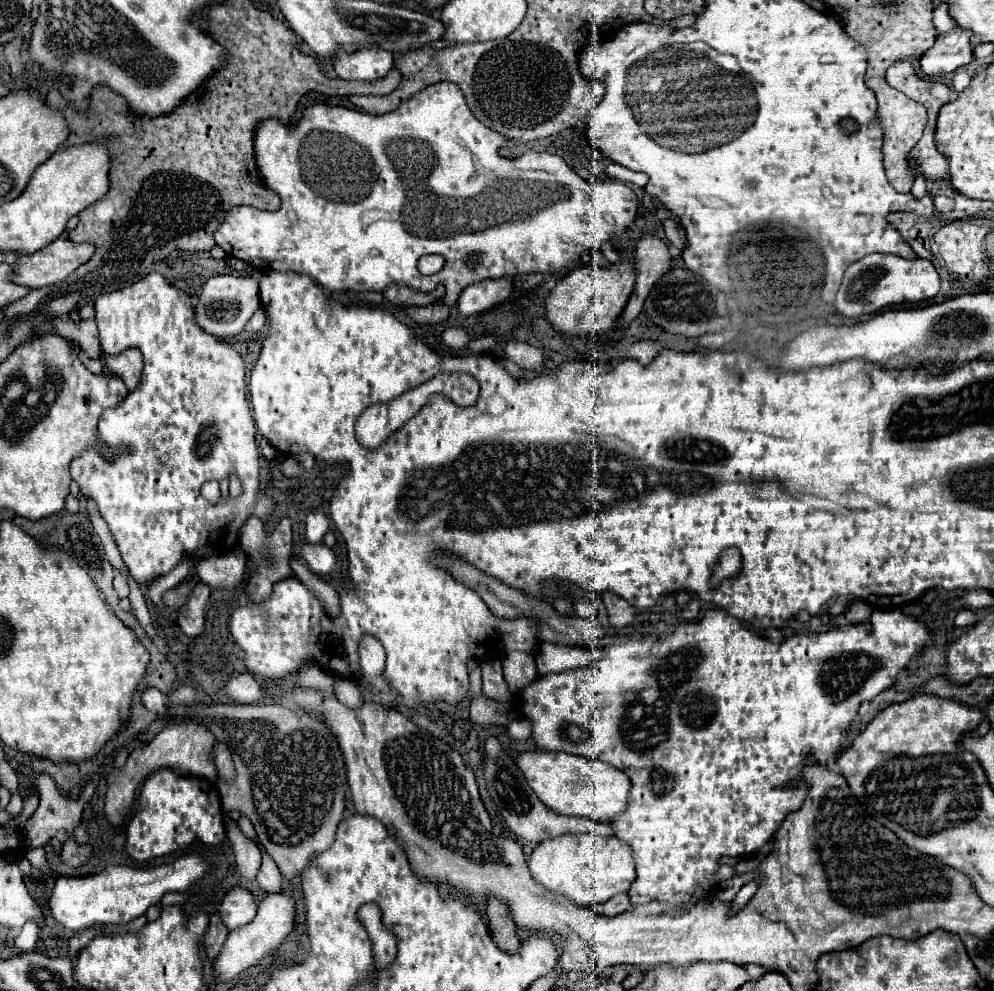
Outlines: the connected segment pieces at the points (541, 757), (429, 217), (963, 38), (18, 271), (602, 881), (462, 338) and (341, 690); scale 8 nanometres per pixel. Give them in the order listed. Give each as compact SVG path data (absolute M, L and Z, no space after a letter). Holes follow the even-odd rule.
M539 749L523 751L515 759L515 763L523 771L529 787L555 813L591 817L595 821L609 823L617 813L625 811L627 807L627 793L631 789L631 781L623 771L611 765L597 763L587 757L575 757L569 753L553 753Z
M435 83L425 89L421 89L415 97L409 97L397 111L385 113L385 115L369 115L369 113L359 113L347 107L339 105L327 105L327 103L317 103L311 105L303 117L295 123L281 123L277 119L265 119L257 123L257 135L253 139L253 149L257 151L257 169L261 171L261 179L265 179L265 185L275 191L281 197L281 207L277 211L257 211L255 207L233 207L221 227L215 231L215 241L217 245L227 253L233 255L245 263L249 263L255 269L263 271L297 271L305 273L311 279L315 279L321 287L327 287L329 291L341 291L341 289L353 289L353 291L383 291L391 283L407 283L413 289L419 291L433 291L439 283L447 287L445 305L455 305L461 291L477 281L483 279L497 279L503 275L519 275L519 273L557 273L561 267L569 263L583 263L591 259L591 249L599 249L603 241L609 241L623 233L625 227L635 219L637 213L637 195L619 181L611 183L601 183L593 185L583 181L573 169L557 155L551 153L537 153L537 151L527 151L517 159L507 159L499 155L499 147L507 143L505 137L499 133L483 127L479 119L469 111L467 101L461 93L461 89L455 83ZM473 249L479 253L479 261L475 265L465 265L465 251ZM429 253L439 253L445 257L445 267L435 273L435 275L421 275L417 269L417 261L421 255Z
M961 27L939 35L935 39L935 45L925 51L925 55L921 55L921 71L929 77L941 77L953 73L963 65L969 65L973 61L973 49L969 39L971 31L961 31Z
M59 237L41 251L35 251L33 255L19 255L11 279L17 285L25 285L29 289L59 283L91 259L93 247L95 245L91 243L77 245L69 239Z
M597 833L561 835L539 843L529 857L529 871L537 883L579 907L599 905L617 893L627 893L631 883L637 879L633 851L629 851L627 843Z
M457 327L445 329L443 335L441 335L441 339L443 339L445 345L449 345L449 347L453 347L453 349L463 349L463 347L467 347L467 343L469 343L467 331L457 329Z
M337 677L335 681L335 697L347 705L349 709L359 709L365 701L361 699L361 691L359 691L359 685L353 683L351 679L345 679L345 677Z

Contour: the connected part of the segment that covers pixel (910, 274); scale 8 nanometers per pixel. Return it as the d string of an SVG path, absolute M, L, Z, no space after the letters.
M867 255L853 263L849 271L845 271L841 289L835 299L835 307L845 317L861 317L871 315L887 305L897 303L915 303L923 299L931 299L939 293L939 275L931 261L927 259L901 259L897 255Z

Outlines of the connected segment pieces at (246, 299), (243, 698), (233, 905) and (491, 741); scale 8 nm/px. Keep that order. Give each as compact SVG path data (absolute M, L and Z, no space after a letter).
M251 271L249 275L213 275L201 289L199 301L193 307L197 325L215 337L227 339L245 327L245 323L251 319L251 315L261 307L259 301L259 279L261 271Z
M235 675L227 685L225 685L225 695L233 701L233 703L259 703L259 693L263 691L263 685L259 685L259 681L249 675Z
M231 889L223 901L220 901L216 906L216 914L221 917L223 925L233 931L241 925L245 925L247 921L253 919L255 915L255 901L253 895L247 889Z
M491 736L486 740L485 752L488 757L492 758L495 761L499 758L502 752L502 747L496 737Z

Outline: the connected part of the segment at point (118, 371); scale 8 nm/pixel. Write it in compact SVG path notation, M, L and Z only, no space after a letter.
M127 349L117 357L105 357L105 365L111 373L125 381L129 391L133 391L143 373L143 355L137 349Z

